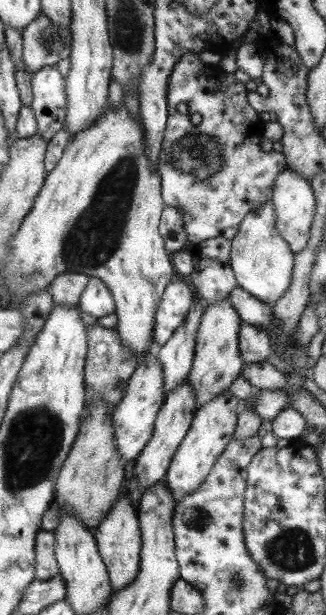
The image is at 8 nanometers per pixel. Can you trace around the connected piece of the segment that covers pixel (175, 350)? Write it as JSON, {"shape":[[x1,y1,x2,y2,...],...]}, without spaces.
{"shape":[[204,302,194,307,192,305,185,320,161,346,157,346,154,350,162,370,164,399,182,383,182,380,186,380,191,370,196,328,205,305]]}

